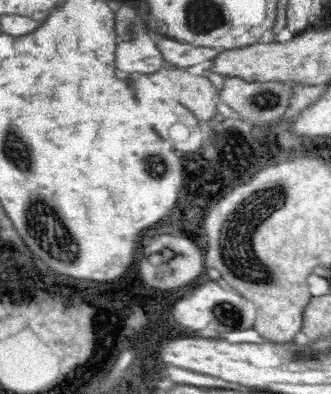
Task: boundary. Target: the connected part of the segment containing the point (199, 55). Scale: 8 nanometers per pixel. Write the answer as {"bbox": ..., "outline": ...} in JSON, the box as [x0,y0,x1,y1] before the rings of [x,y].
{"bbox":[155,36,220,69],"outline":[[[165,36],[157,37],[155,45],[163,55],[164,61],[184,69],[205,60],[213,60],[220,52],[215,48],[194,46]]]}

